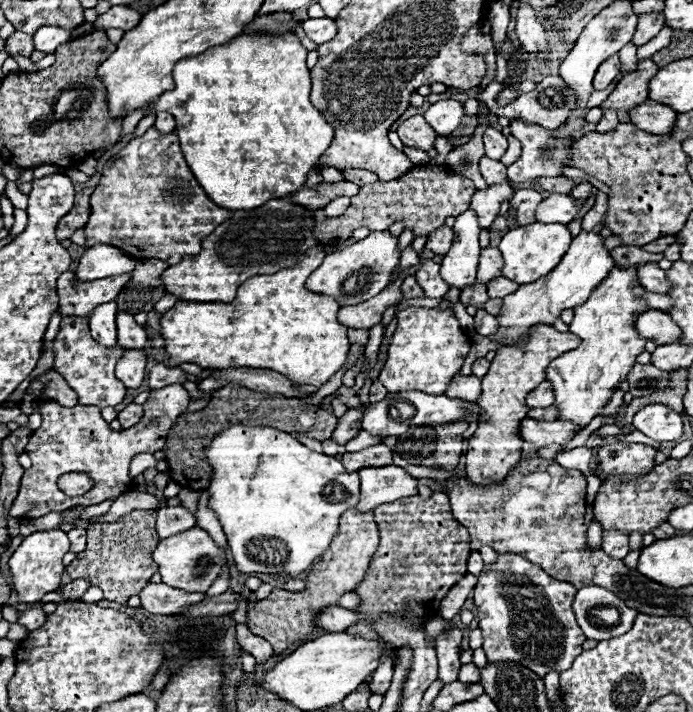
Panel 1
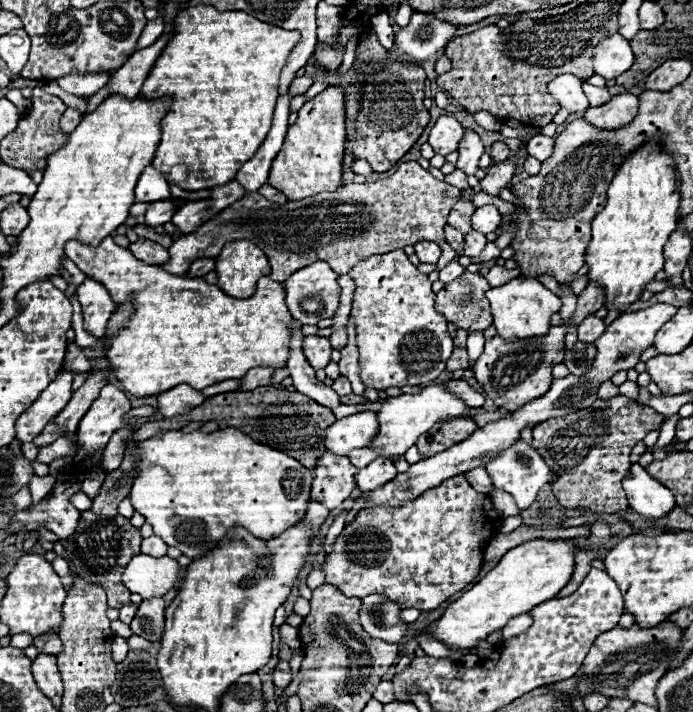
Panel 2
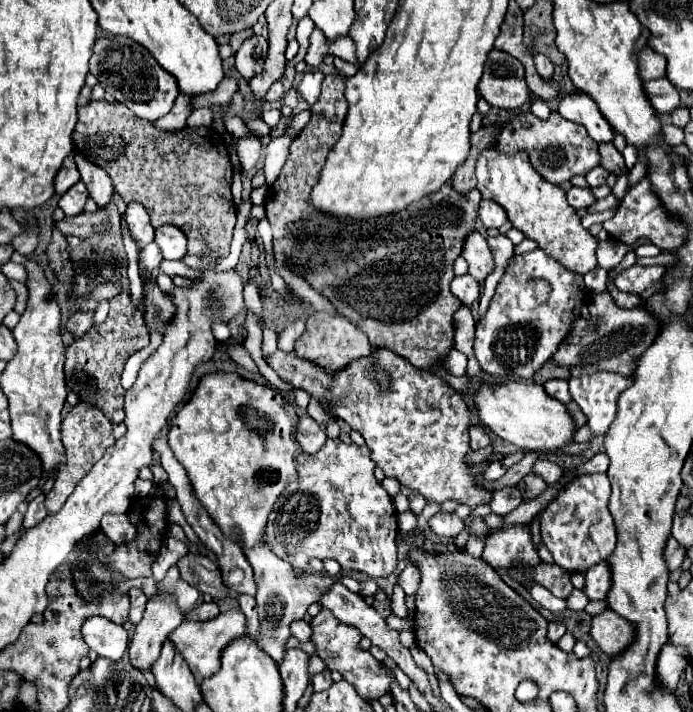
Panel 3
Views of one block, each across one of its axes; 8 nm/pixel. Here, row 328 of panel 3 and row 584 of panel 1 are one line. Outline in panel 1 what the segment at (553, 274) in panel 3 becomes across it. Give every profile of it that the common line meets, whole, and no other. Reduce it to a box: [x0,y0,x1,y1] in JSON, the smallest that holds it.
[474,554,586,678]

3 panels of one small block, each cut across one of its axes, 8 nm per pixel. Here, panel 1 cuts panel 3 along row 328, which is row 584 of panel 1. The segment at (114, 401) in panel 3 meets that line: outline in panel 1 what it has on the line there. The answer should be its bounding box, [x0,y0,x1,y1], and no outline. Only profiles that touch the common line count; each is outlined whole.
[66,510,158,606]

